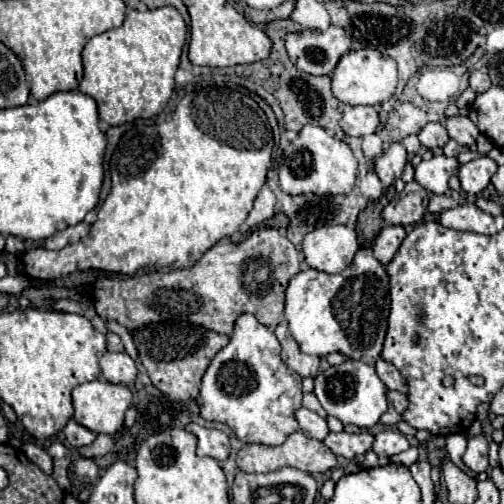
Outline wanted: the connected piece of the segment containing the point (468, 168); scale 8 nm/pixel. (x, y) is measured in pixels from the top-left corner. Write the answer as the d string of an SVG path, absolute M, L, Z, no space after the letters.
M480 156L480 158L470 160L468 164L460 166L458 178L460 178L462 190L468 194L482 192L490 184L490 178L496 172L496 168L498 168L496 162L488 156Z

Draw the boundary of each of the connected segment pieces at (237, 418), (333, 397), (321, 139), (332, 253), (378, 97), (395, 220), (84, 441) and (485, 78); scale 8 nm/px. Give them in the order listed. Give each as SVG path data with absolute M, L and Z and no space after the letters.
M242 314L228 346L212 358L202 378L198 406L204 420L226 424L242 442L280 446L298 430L294 412L302 406L302 378L282 362L274 332L252 314Z
M346 360L344 364L330 366L326 372L320 372L314 378L314 394L320 400L322 408L330 416L338 418L344 426L356 424L360 428L372 428L388 408L386 386L372 366L358 360Z
M306 124L294 142L288 144L280 162L280 188L286 194L316 194L316 196L342 196L352 192L358 162L346 142L330 136L324 128L316 128L314 124Z
M322 226L306 234L302 252L310 268L338 274L358 252L358 238L350 226Z
M364 48L344 54L332 74L332 94L350 106L378 106L392 98L396 90L396 62L390 56L382 56L378 50Z
M408 182L402 194L382 210L382 218L386 220L386 224L414 226L422 222L428 198L430 194L418 182Z
M70 420L70 422L64 426L64 436L66 436L66 440L68 440L74 448L90 446L90 444L96 440L96 434L94 434L94 432L90 432L88 428L76 424L74 420Z
M474 70L474 72L470 74L470 88L472 88L476 94L486 92L490 86L492 86L492 82L490 82L490 76L486 74L486 70Z

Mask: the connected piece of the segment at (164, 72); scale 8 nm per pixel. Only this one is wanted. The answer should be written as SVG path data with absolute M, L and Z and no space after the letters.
M172 6L156 8L156 10L130 10L126 20L120 28L108 30L88 40L82 50L82 64L84 64L84 78L78 86L80 92L92 96L98 104L100 118L110 126L120 126L132 122L136 118L154 118L162 112L166 102L174 90L174 74L178 70L180 52L186 42L186 24L180 12Z

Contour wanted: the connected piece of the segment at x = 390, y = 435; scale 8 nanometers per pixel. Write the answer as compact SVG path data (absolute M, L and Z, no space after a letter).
M384 430L380 434L374 436L374 444L372 444L372 450L378 454L378 456L394 456L394 454L400 454L404 450L408 450L410 444L406 440L406 436L398 430Z

